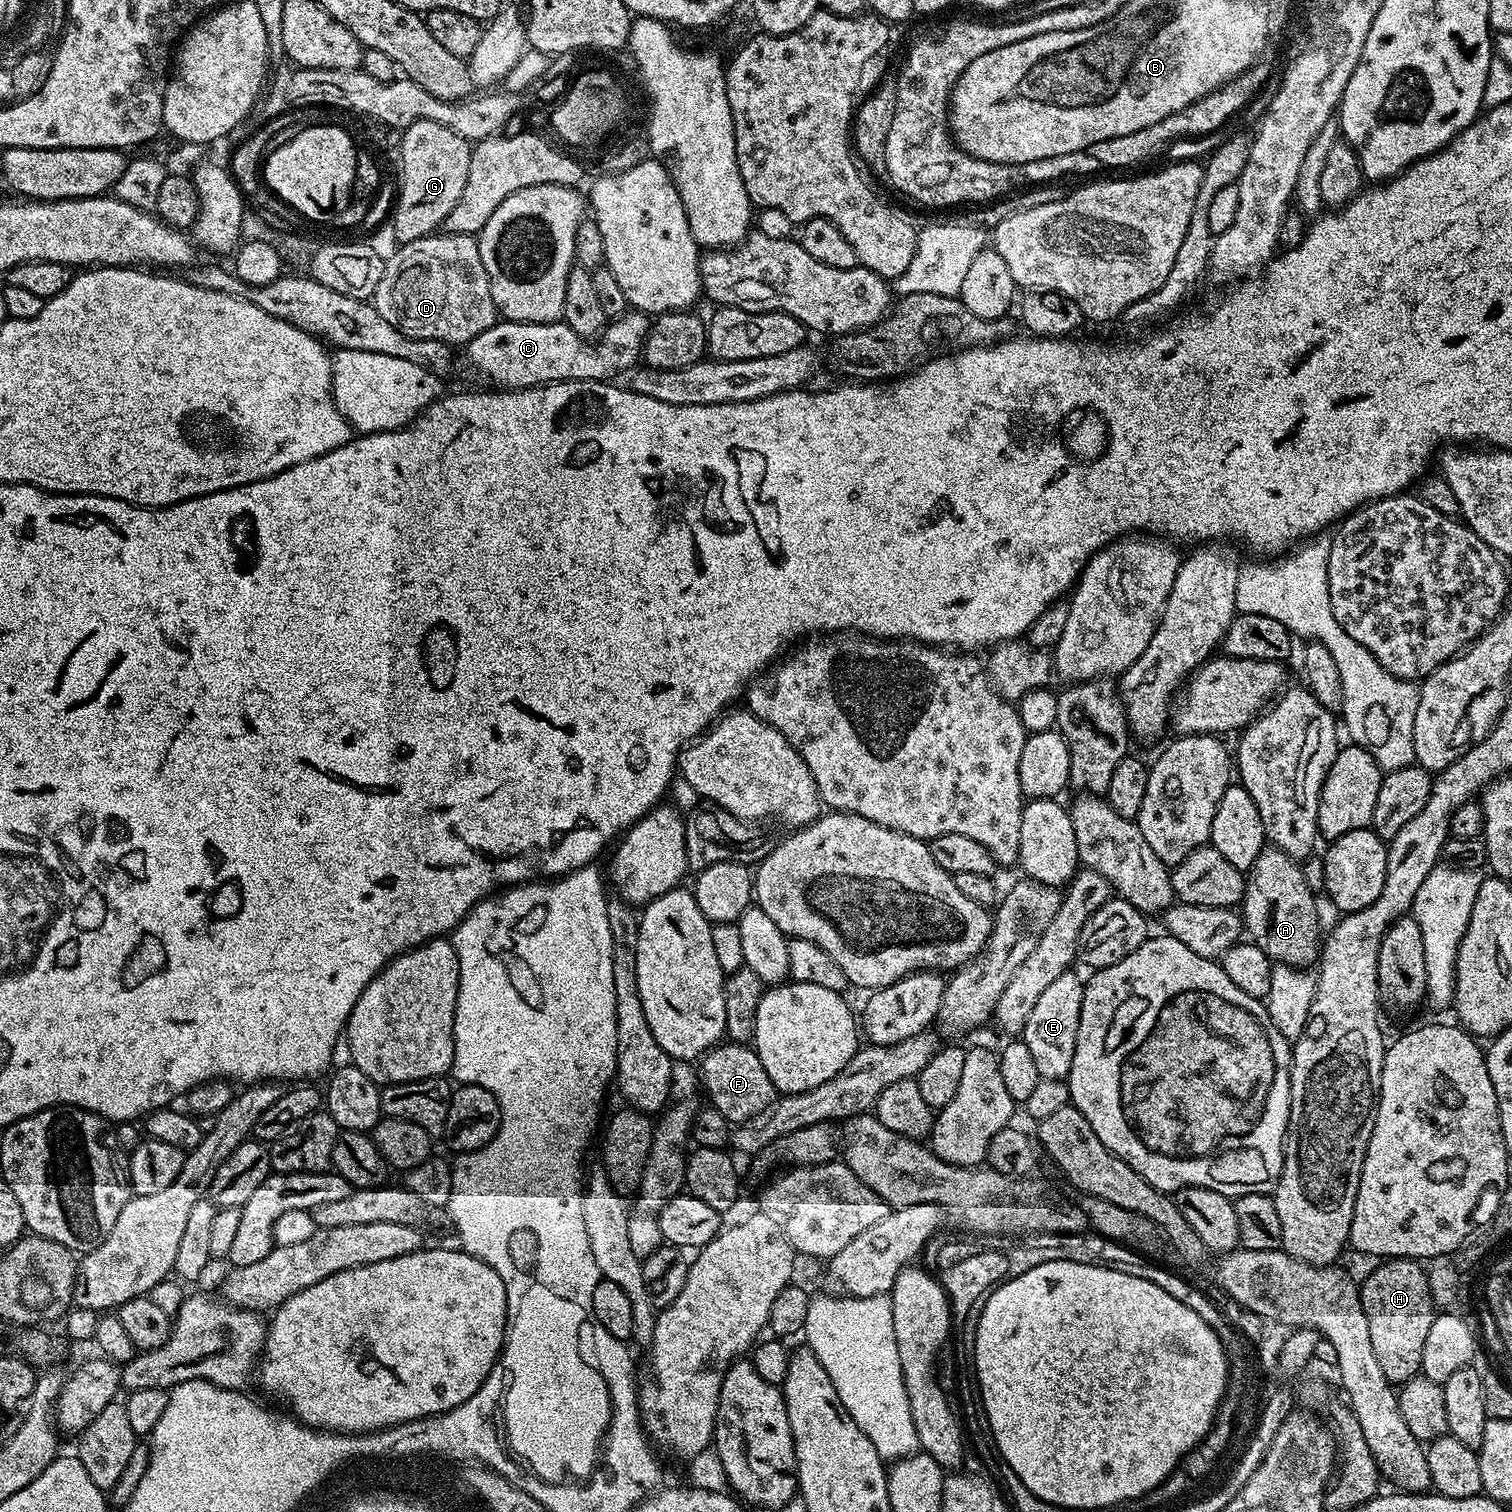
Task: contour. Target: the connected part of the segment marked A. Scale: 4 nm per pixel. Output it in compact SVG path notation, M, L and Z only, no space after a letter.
M1266 846L1247 869L1242 901L1246 936L1276 964L1311 969L1319 961L1322 925L1316 914L1316 896L1302 878L1300 864L1280 848Z

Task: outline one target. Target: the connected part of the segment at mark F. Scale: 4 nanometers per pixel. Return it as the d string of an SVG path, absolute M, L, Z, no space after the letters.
M721 1042L700 1057L698 1067L704 1092L708 1095L707 1103L719 1110L729 1125L742 1124L767 1113L778 1099L774 1082L770 1082L770 1074L766 1074L766 1066L762 1066L755 1047L748 1044Z

